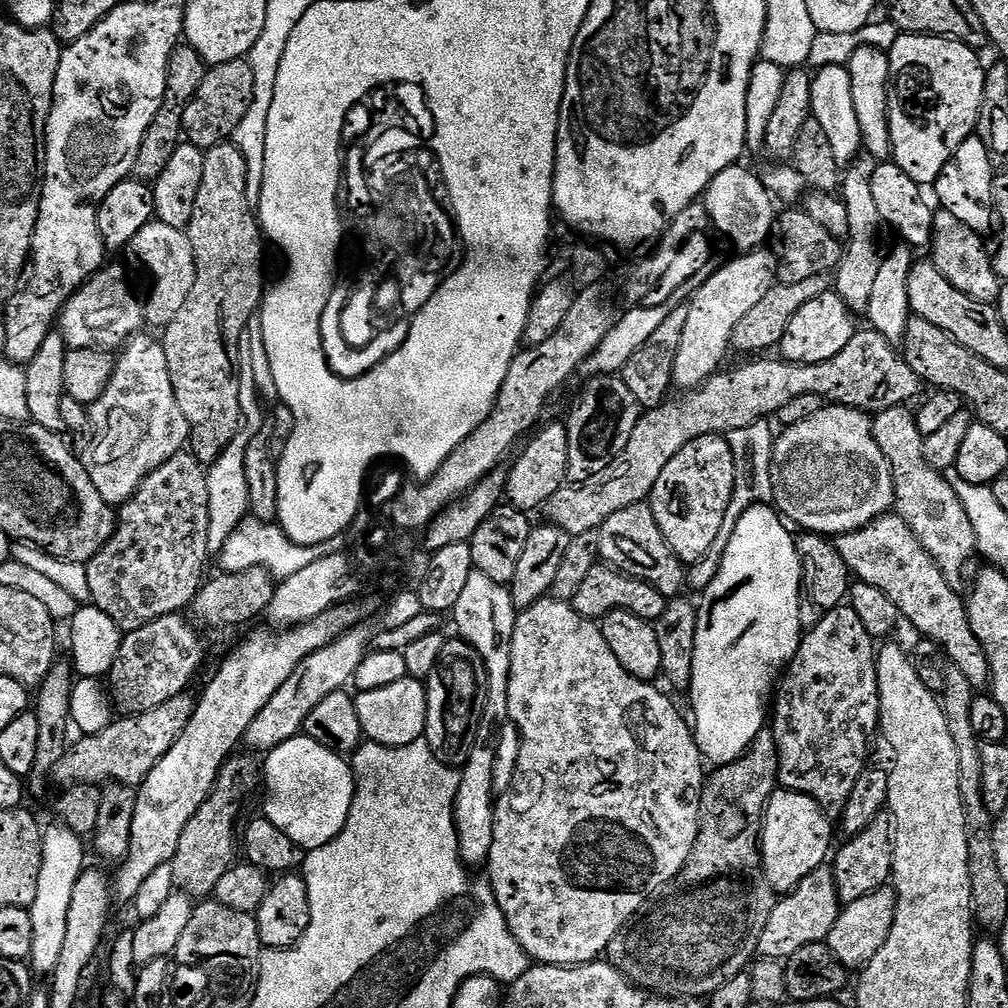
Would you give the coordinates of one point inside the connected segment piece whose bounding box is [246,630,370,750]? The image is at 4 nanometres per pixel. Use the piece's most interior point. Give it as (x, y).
(325, 671)

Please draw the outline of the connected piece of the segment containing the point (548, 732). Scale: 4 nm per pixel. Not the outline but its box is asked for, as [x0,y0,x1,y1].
[486,598,706,966]

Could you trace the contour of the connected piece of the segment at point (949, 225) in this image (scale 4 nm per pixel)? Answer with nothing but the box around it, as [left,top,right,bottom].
[930,210,1002,305]

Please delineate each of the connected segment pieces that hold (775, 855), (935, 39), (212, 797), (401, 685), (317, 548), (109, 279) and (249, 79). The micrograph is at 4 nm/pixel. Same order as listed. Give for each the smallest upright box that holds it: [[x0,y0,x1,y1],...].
[[760,790,832,894],[888,30,986,185],[171,756,262,898],[354,678,428,748],[220,516,336,579],[58,264,145,350],[182,59,254,150]]

